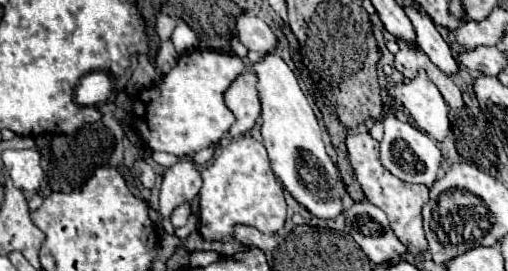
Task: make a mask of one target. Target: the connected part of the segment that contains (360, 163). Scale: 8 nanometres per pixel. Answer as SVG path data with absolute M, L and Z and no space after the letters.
M357 133L357 135L347 135L345 139L347 143L347 155L351 161L351 167L355 171L357 183L361 185L365 197L377 205L379 209L383 209L389 217L391 229L397 235L397 239L409 249L409 253L417 255L421 251L427 249L427 239L423 233L423 217L421 217L421 207L429 201L429 189L425 185L413 185L413 183L405 183L401 179L397 179L395 175L391 175L381 159L379 159L379 141L375 141L369 133Z

